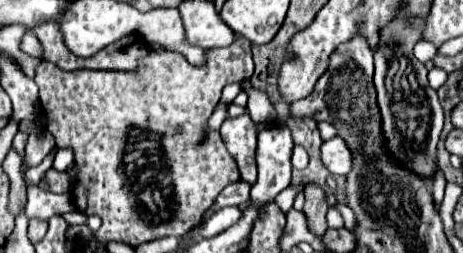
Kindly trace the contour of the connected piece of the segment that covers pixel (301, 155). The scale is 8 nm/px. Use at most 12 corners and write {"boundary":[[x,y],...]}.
{"boundary":[[296,144],[292,166],[304,170],[308,166],[308,152]]}

